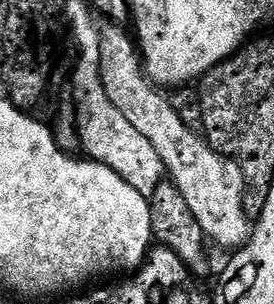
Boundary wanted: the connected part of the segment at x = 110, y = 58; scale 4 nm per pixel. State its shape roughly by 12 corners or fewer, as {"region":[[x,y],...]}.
{"region":[[100,24],[107,100],[151,140],[206,239],[251,237],[245,177],[183,122],[134,35]]}

